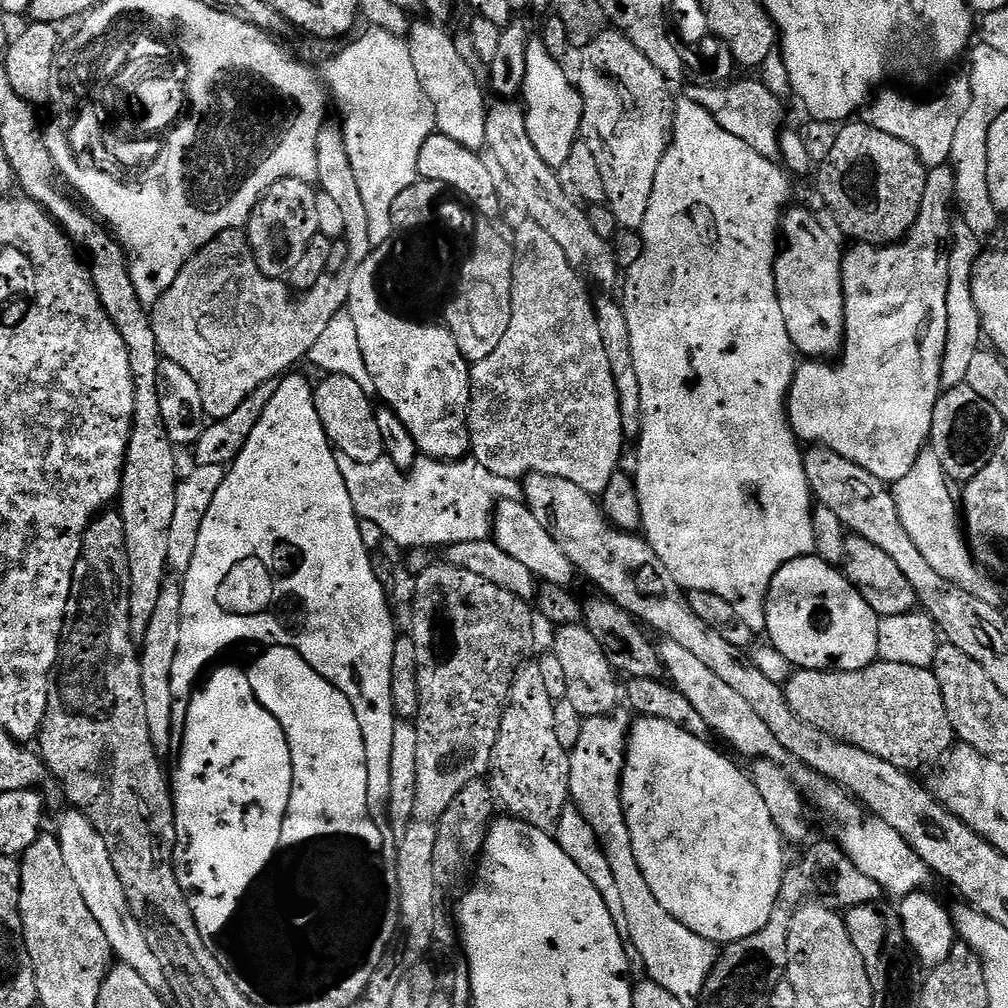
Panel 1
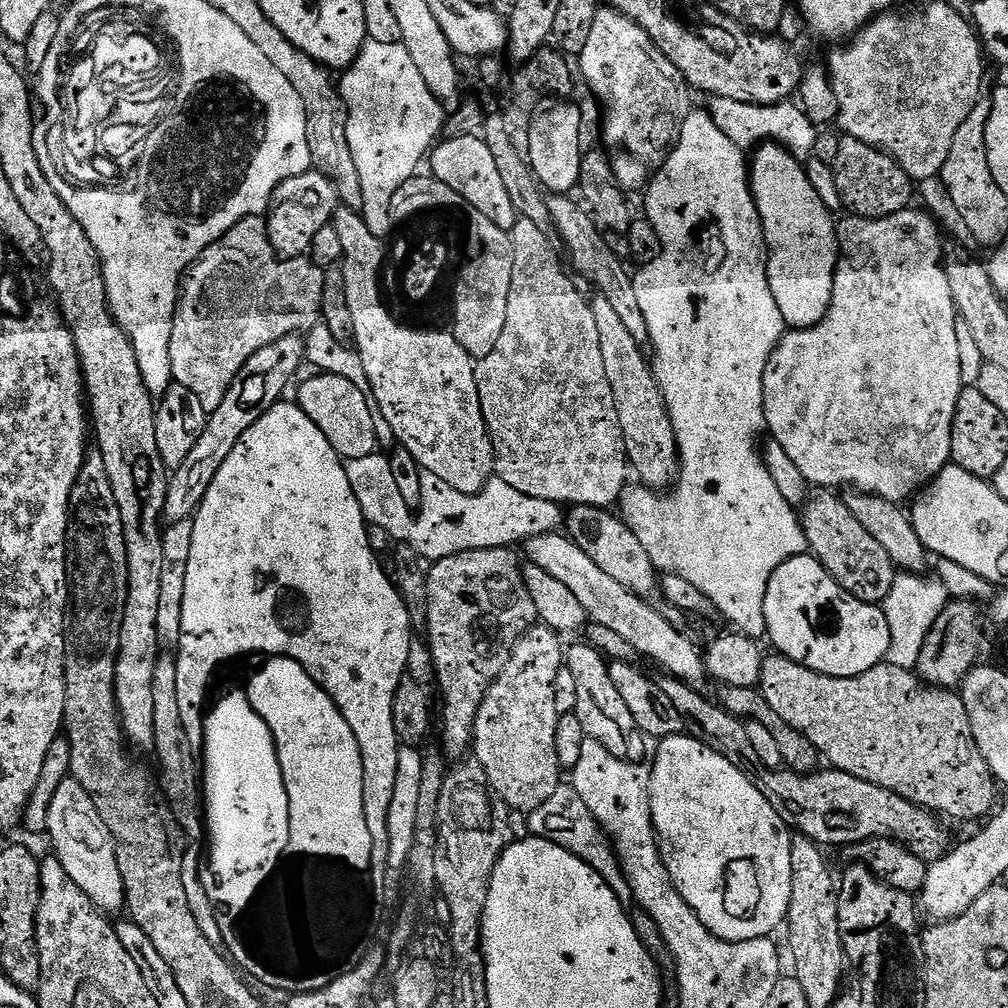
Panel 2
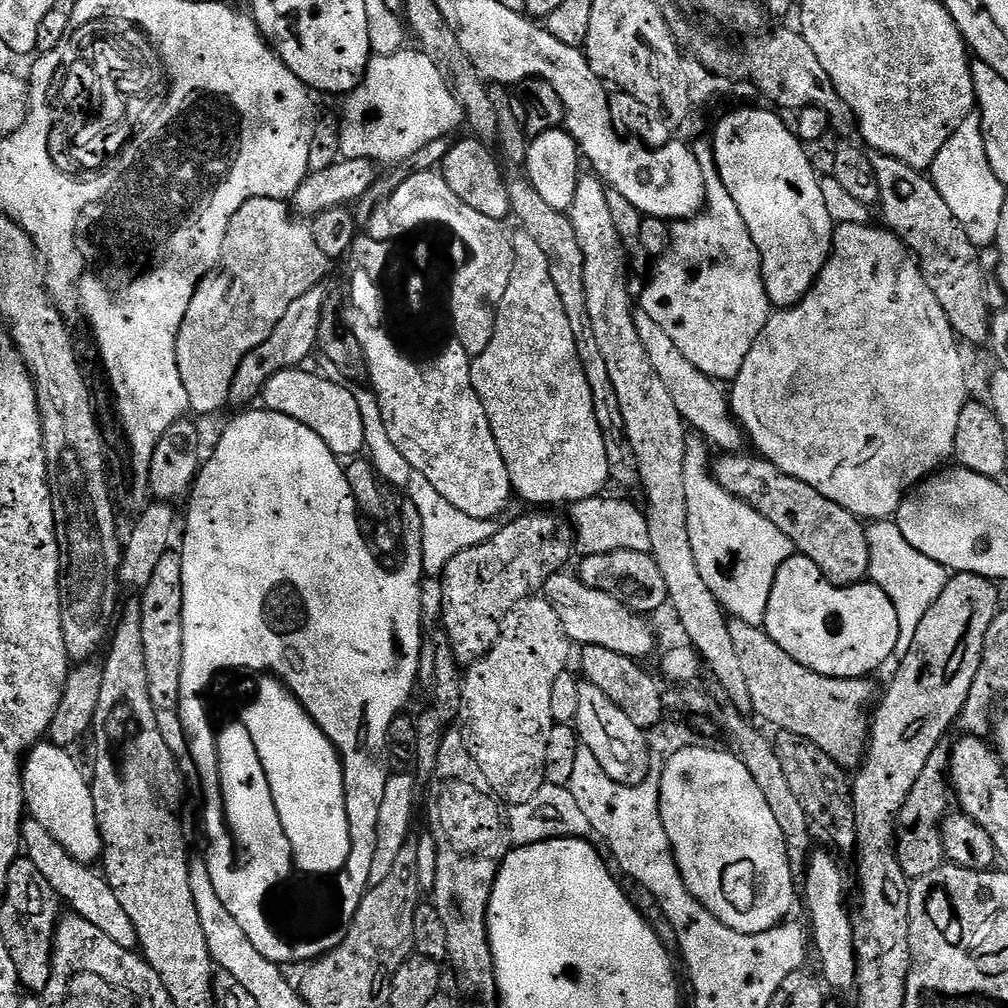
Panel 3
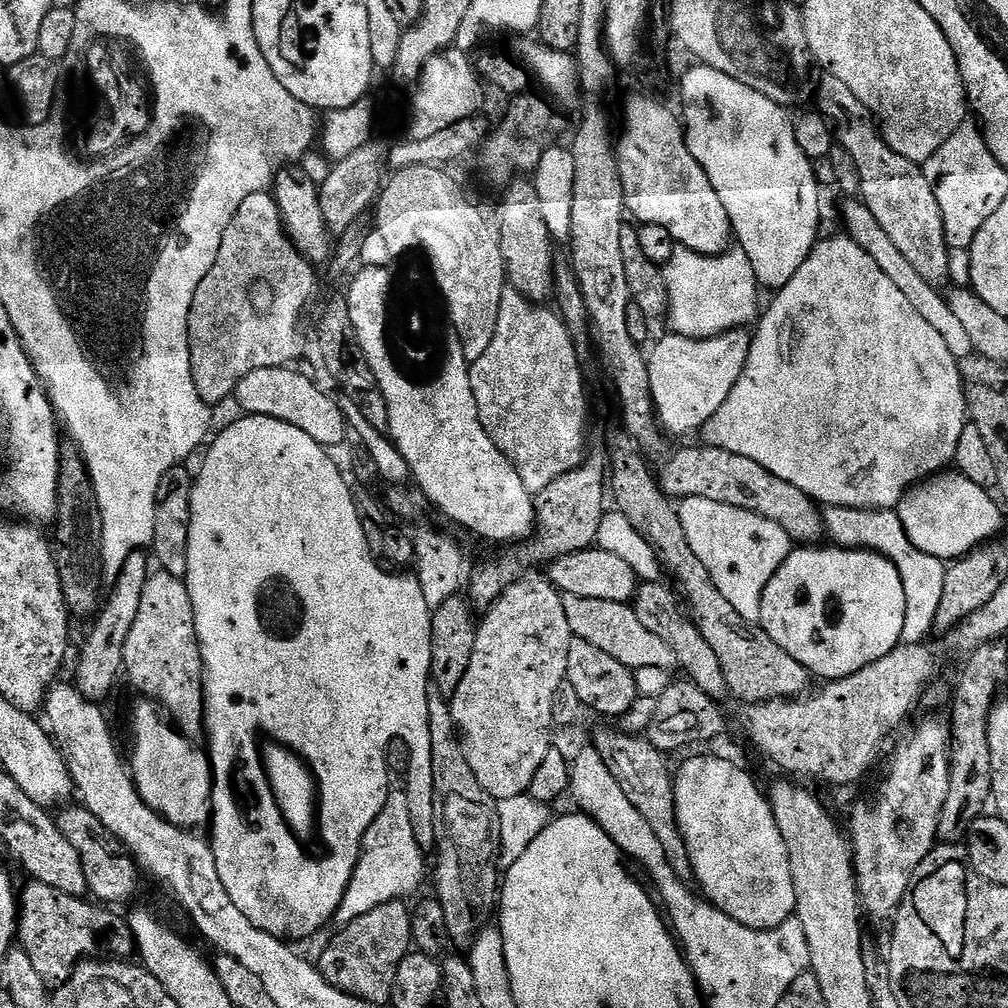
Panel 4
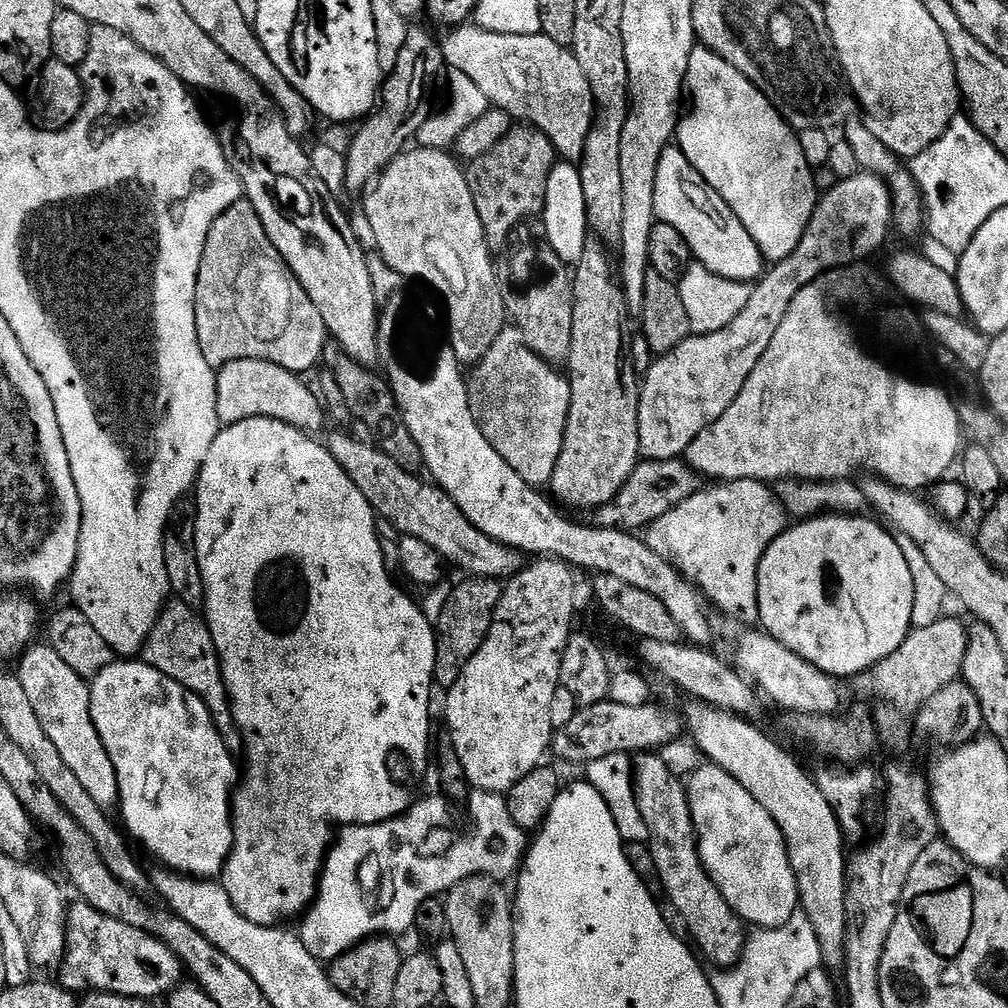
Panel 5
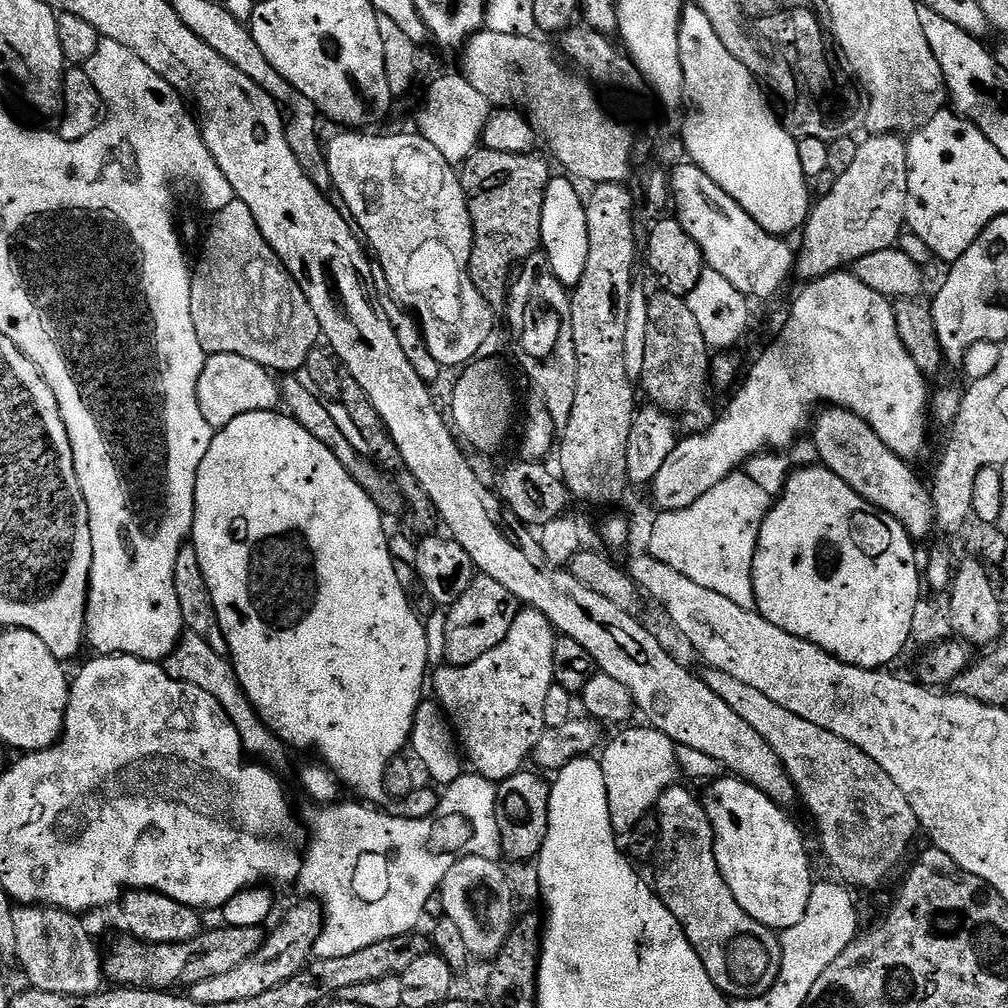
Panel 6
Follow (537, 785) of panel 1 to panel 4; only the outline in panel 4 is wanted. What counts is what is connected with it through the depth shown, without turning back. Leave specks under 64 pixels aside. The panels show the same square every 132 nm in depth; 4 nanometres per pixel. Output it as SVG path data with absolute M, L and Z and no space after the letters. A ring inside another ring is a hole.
M521 578L516 583L511 584L485 611L488 613L485 614L484 620L482 616L476 629L474 654L470 658L470 666L466 666L466 674L462 678L462 682L458 682L458 690L450 698L452 717L456 723L456 731L460 734L460 744L464 748L466 762L470 762L470 770L474 770L474 778L478 778L482 790L486 790L486 794L490 794L497 802L525 795L530 782L534 782L534 774L538 774L538 766L542 766L542 758L546 758L549 748L553 747L552 699L554 694L558 694L558 686L562 686L562 682L566 679L566 654L570 654L570 642L573 637L570 622L566 622L564 596L547 578L528 579Z

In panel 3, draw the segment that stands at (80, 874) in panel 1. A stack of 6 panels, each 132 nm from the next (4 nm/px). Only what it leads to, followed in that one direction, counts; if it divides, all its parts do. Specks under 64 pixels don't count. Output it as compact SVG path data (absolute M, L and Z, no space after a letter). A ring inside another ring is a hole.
M41 742L28 753L24 770L24 803L31 819L42 822L62 846L66 846L78 862L92 866L101 859L104 843L94 814L92 785L86 772L71 756L68 748L59 748L51 742Z

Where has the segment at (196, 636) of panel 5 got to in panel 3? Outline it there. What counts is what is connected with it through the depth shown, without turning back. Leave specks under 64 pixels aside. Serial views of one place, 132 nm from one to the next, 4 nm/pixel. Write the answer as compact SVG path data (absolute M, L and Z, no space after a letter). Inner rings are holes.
M170 550L158 562L158 567L154 569L154 575L150 577L150 582L142 589L144 600L139 601L140 613L142 614L142 640L146 646L146 678L150 682L150 702L154 702L154 718L158 718L158 730L162 730L162 738L166 742L166 746L170 746L172 753L177 758L188 756L188 739L186 738L186 730L182 728L180 721L180 667L182 666L182 654L184 653L184 635L182 634L182 606L184 605L184 595L182 594L182 558L179 551Z

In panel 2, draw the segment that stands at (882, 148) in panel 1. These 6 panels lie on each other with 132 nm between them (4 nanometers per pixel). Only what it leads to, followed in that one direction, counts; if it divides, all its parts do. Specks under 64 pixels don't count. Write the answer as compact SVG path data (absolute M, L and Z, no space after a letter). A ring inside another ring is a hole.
M841 139L834 171L840 196L844 199L844 208L849 213L865 216L867 220L881 220L895 212L903 212L913 203L914 182L908 177L906 170L902 170L893 156L887 156L866 142Z

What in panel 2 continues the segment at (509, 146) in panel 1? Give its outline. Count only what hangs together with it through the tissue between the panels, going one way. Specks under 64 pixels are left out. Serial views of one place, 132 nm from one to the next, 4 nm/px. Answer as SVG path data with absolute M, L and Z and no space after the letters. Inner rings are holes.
M553 195L548 200L548 209L552 215L552 228L554 232L560 235L562 243L568 247L568 256L572 259L571 267L581 272L586 279L592 280L596 287L595 291L618 314L618 318L626 330L630 330L630 335L634 342L641 346L648 344L648 331L646 330L646 318L642 318L642 310L638 306L638 298L634 294L634 282L632 281L633 273L624 269L622 261L616 257L616 252L607 244L605 233L601 231L595 220L592 219L592 213L587 207L578 205L572 201L571 195ZM580 207L580 208L579 208Z

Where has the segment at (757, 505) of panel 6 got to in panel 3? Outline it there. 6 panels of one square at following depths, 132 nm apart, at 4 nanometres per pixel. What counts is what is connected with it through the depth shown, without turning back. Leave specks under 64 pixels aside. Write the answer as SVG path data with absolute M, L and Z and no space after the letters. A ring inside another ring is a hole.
M689 435L688 445L686 446L686 458L684 459L684 469L686 470L686 510L688 511L688 525L690 526L690 546L694 546L694 562L698 562L698 570L702 570L702 578L705 580L706 586L710 586L714 598L724 607L724 611L729 617L741 620L747 624L760 626L763 625L764 619L766 618L766 606L770 602L770 590L774 586L774 578L778 574L782 562L786 562L794 555L794 549L790 538L786 538L786 534L782 534L782 530L778 530L778 526L774 526L774 522L767 520L758 509L752 507L752 505L746 503L744 500L739 500L737 496L730 494L720 485L720 481L710 471L708 452L710 453L709 445L699 435Z

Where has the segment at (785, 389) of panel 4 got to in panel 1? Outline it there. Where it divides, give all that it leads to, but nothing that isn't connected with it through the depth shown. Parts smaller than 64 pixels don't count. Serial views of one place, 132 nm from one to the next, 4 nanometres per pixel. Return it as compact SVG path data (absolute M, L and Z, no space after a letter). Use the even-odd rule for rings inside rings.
M941 166L928 173L928 185L924 201L920 203L920 216L912 228L910 238L894 244L862 244L851 245L852 249L844 252L844 319L846 321L846 343L842 355L835 362L804 362L797 367L796 377L792 380L792 391L788 401L788 419L792 422L792 430L796 439L808 446L829 448L844 458L850 458L862 470L870 470L874 478L885 482L895 482L906 478L914 470L920 455L929 447L932 438L932 423L936 403L940 401L942 381L946 376L946 357L948 333L947 296L953 278L953 260L950 245L953 243L952 228L954 223L954 197L956 195L956 174L951 167Z

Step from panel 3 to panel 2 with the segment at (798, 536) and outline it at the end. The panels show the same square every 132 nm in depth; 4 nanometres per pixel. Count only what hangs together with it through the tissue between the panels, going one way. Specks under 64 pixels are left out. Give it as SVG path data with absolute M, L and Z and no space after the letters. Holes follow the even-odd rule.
M820 490L809 495L803 505L802 523L808 552L819 560L820 565L838 582L838 586L854 594L854 598L865 600L867 604L883 605L894 586L898 569L892 563L890 554L886 554L881 544L875 538L870 538L870 534L866 534L862 522L858 522L858 518L850 514L847 503L836 496L839 495Z

